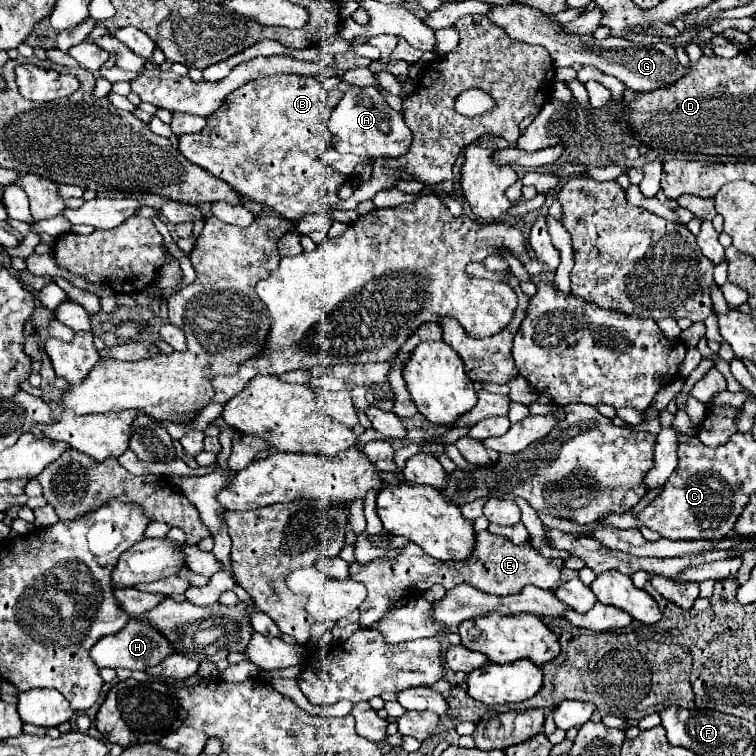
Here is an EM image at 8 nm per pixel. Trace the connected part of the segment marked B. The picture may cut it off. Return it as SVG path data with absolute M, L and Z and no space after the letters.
M275 74L257 78L229 94L225 104L207 118L207 124L201 132L179 136L179 150L193 164L225 180L241 196L269 206L287 220L299 220L309 212L325 212L329 206L339 202L337 188L347 182L345 176L331 170L319 158L333 144L327 120L339 98L339 90L325 90L323 84L313 76Z

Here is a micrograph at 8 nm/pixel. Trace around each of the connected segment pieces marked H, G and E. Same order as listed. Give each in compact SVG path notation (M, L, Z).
M129 620L125 628L117 634L101 638L93 648L91 648L91 658L99 668L127 668L127 670L145 670L149 666L157 666L161 660L173 654L173 646L157 628L151 624L145 624L141 620Z
M511 4L511 6L495 6L487 14L497 26L501 26L513 40L521 40L527 44L541 44L549 50L555 66L573 66L573 64L591 64L605 74L617 76L629 90L635 92L651 92L663 86L673 84L681 76L687 74L677 62L675 50L669 44L653 44L653 46L637 46L623 38L605 38L595 40L593 36L575 36L561 32L557 22L551 22L549 14L543 14L527 4Z
M477 532L473 556L465 562L441 562L433 560L427 552L421 552L417 544L407 544L397 558L379 558L369 564L351 564L349 576L367 588L367 598L359 606L361 618L359 626L369 628L377 622L383 612L391 606L397 598L409 598L413 594L425 592L433 584L441 584L445 590L455 588L457 584L469 584L481 592L495 594L495 596L511 596L521 592L527 584L537 588L555 590L559 584L559 574L563 568L563 560L559 558L545 558L533 550L529 542L513 544L503 536L491 532Z

